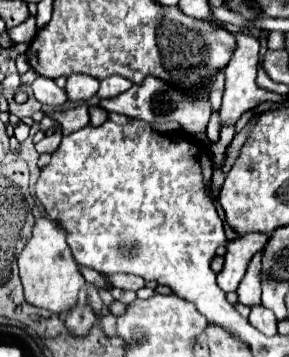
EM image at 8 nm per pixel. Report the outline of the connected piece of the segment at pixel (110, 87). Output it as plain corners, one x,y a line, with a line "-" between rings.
108,76
100,82
100,90
98,90
98,96
100,98
112,98
112,96
118,96
122,92
126,92
128,88
132,86
130,80
122,78
122,76

